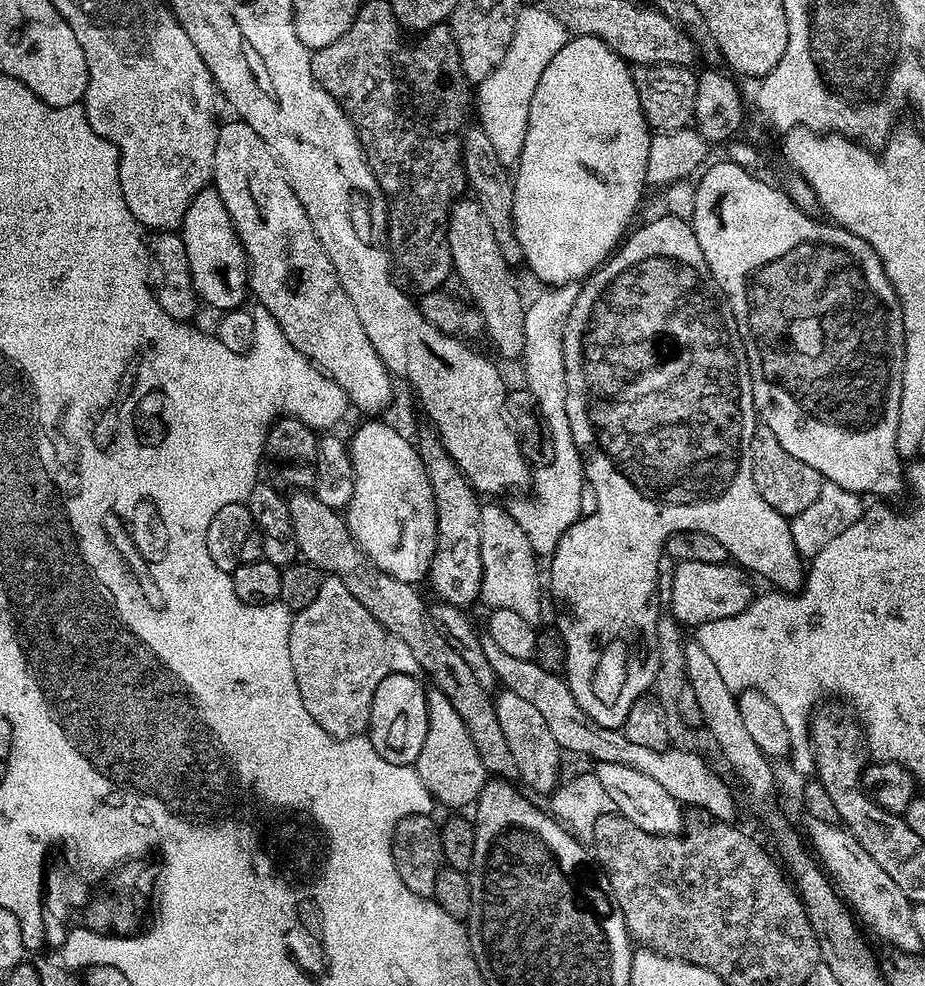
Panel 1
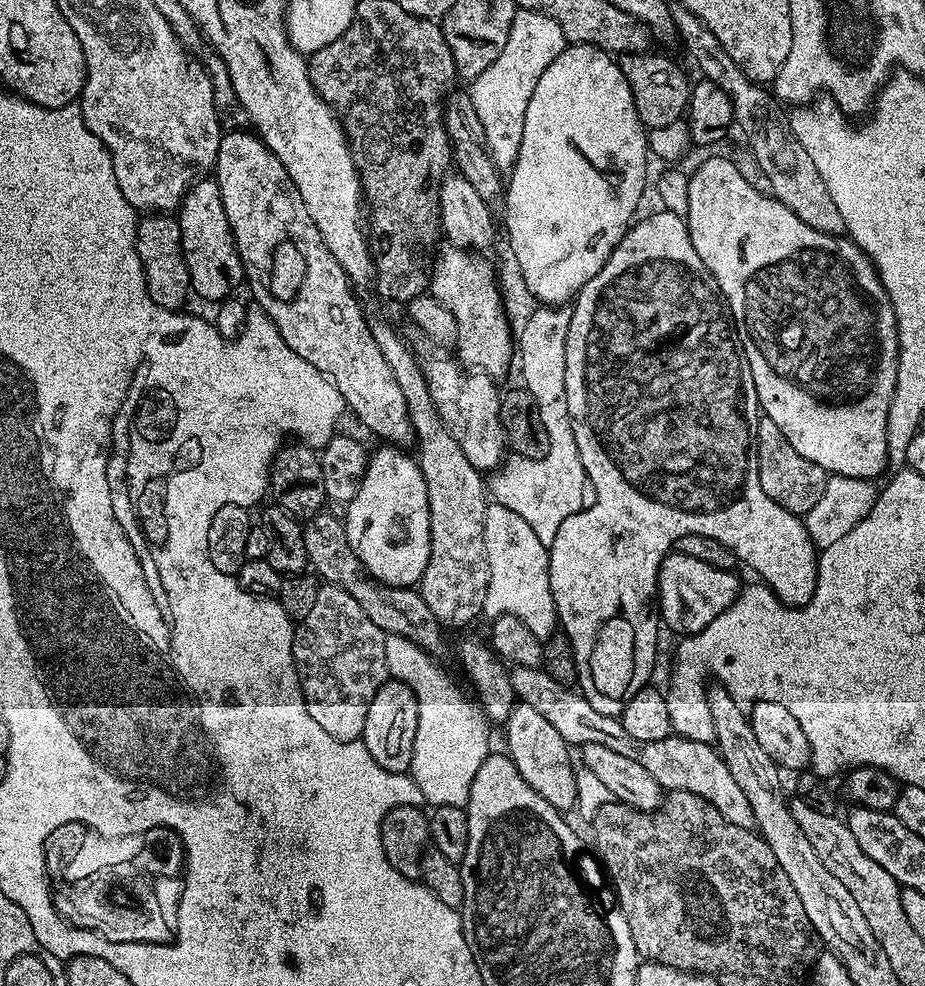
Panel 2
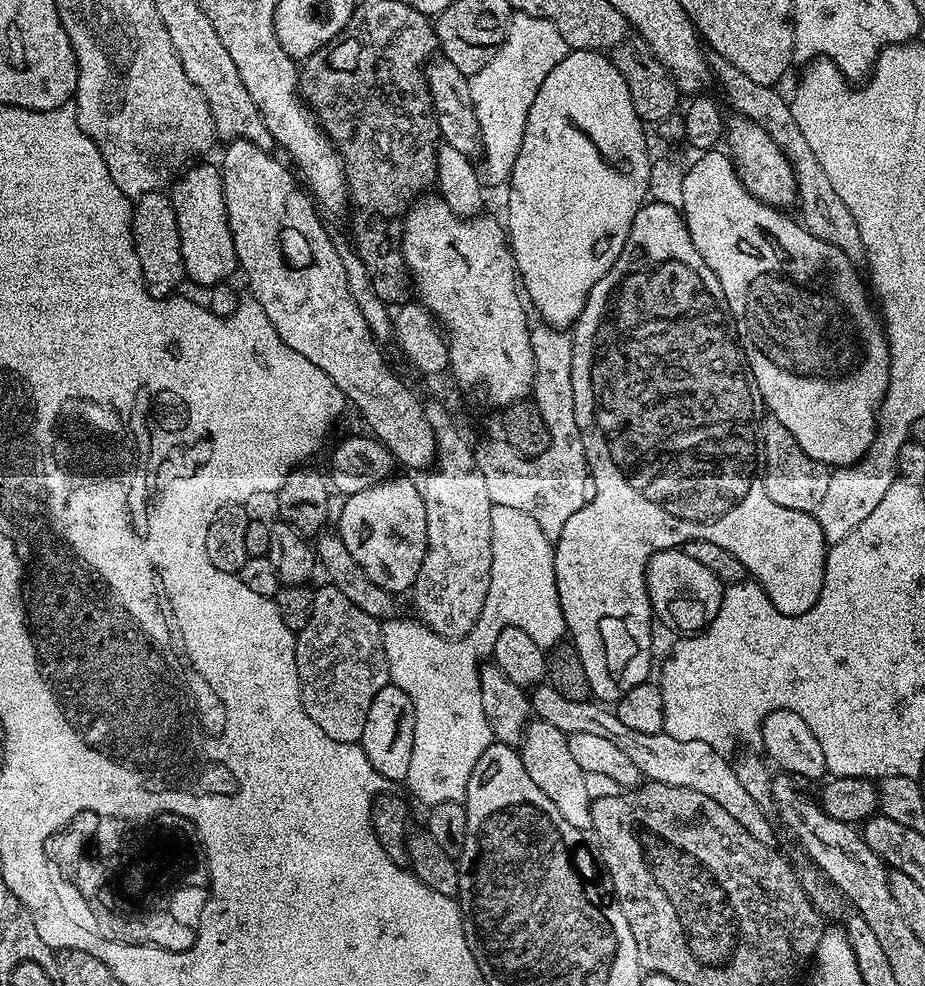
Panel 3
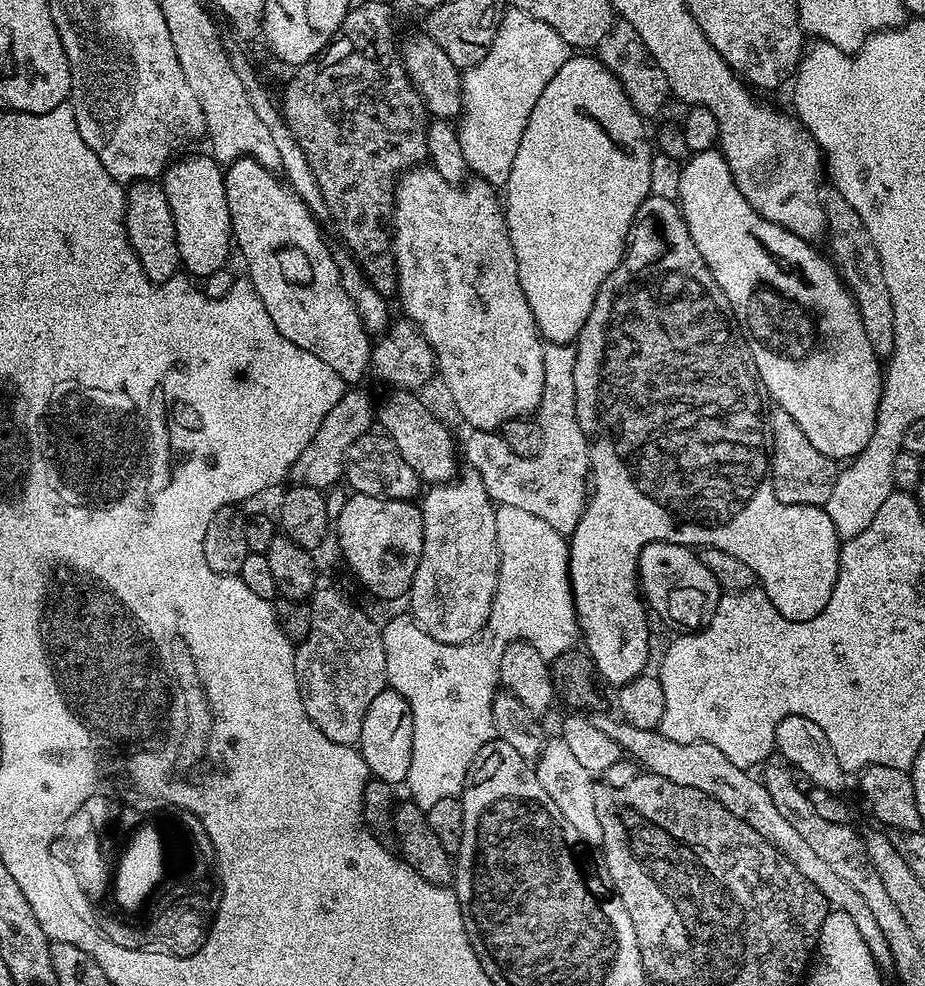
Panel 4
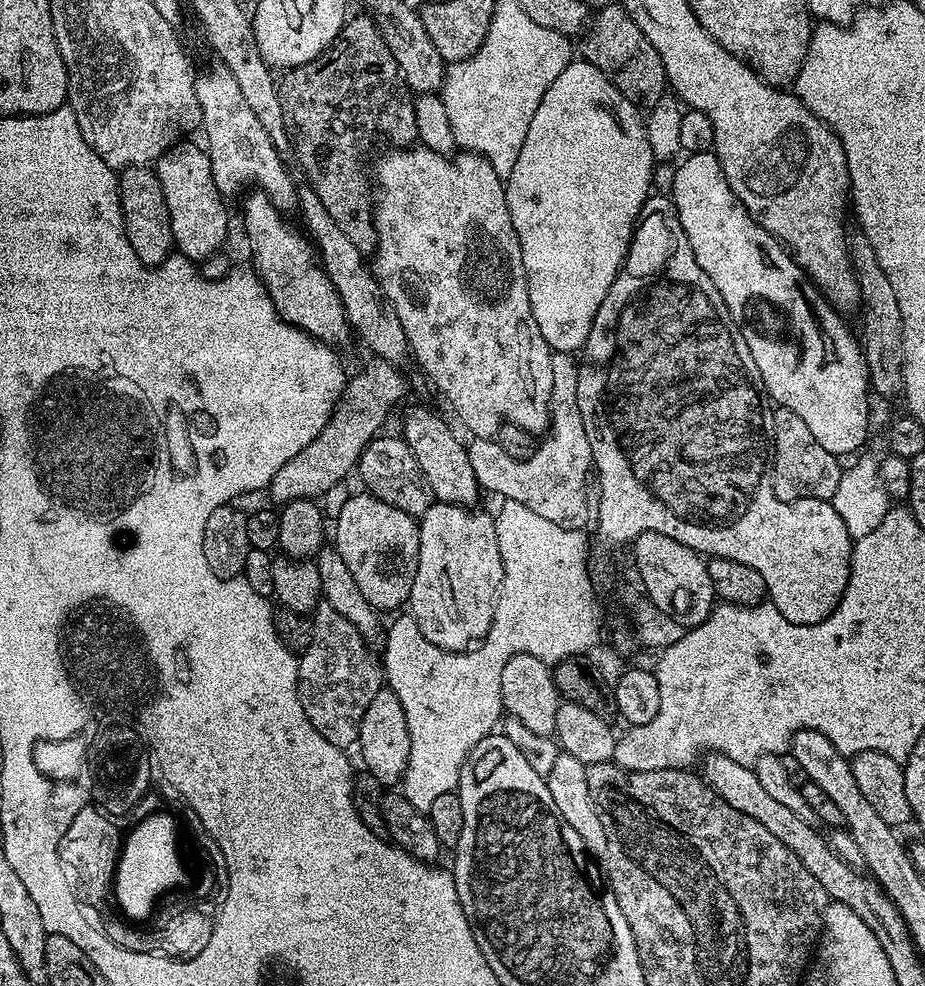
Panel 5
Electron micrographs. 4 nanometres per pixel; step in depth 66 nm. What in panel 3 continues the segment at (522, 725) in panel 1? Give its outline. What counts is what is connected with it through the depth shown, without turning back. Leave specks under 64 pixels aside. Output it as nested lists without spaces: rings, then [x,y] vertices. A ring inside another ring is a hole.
[[[536,718],[524,729],[518,751],[526,766],[526,774],[530,774],[534,786],[538,786],[538,790],[542,790],[542,794],[546,794],[546,798],[558,806],[558,814],[562,814],[570,826],[588,830],[592,826],[593,798],[587,794],[582,766],[578,766],[578,762],[574,762],[570,755],[568,738],[569,733],[558,730],[558,726],[550,726],[550,722]]]

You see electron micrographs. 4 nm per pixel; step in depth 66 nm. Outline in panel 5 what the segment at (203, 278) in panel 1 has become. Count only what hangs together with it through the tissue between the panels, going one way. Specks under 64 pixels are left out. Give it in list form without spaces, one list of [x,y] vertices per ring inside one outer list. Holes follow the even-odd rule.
[[[181,142],[161,154],[154,165],[158,182],[162,182],[162,194],[166,194],[166,210],[170,210],[170,230],[172,242],[177,253],[181,252],[188,262],[201,262],[210,258],[225,247],[224,239],[228,236],[228,208],[226,198],[218,190],[210,170],[210,158],[199,143]]]

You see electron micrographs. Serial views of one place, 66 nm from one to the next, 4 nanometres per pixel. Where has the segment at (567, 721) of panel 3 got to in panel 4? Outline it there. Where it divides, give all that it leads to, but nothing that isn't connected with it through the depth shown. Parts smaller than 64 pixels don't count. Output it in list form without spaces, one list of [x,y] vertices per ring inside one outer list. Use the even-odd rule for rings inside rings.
[[[597,715],[595,722],[598,730],[610,734],[610,738],[614,738],[614,742],[618,742],[621,749],[641,769],[647,770],[654,776],[670,778],[670,782],[678,782],[678,786],[690,786],[694,790],[702,790],[702,794],[722,802],[722,806],[726,806],[726,810],[730,810],[734,818],[742,818],[746,826],[758,830],[758,834],[762,834],[762,838],[766,838],[770,846],[774,846],[786,859],[794,862],[794,866],[798,866],[798,874],[802,874],[802,878],[806,878],[816,887],[818,894],[822,894],[827,904],[833,909],[850,914],[854,926],[858,926],[862,938],[866,938],[877,964],[884,966],[891,961],[890,946],[882,930],[878,930],[878,922],[874,922],[874,914],[870,914],[870,906],[862,902],[862,894],[858,894],[858,890],[854,890],[842,878],[838,878],[838,873],[829,864],[822,862],[822,858],[818,858],[815,850],[810,850],[810,846],[806,846],[806,841],[798,834],[798,830],[794,830],[794,826],[790,826],[790,822],[786,822],[786,818],[778,814],[774,802],[770,802],[770,794],[766,794],[764,783],[757,777],[755,780],[748,773],[751,771],[747,767],[730,762],[730,758],[726,758],[726,754],[722,754],[722,750],[718,750],[718,746],[713,744],[706,742],[679,744],[670,737],[662,735],[659,730],[655,732],[638,730],[619,718],[611,720],[608,716]]]

